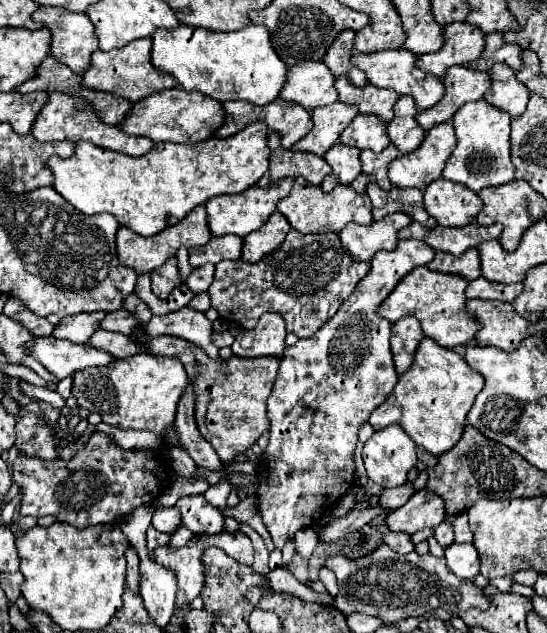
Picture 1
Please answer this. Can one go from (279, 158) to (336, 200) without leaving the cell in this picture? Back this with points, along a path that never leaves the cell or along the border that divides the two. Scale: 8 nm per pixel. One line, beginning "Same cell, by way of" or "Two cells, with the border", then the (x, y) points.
Two cells, with the border (295, 179), (298, 176), (303, 176), (308, 182), (310, 182), (310, 184), (314, 184), (314, 186), (320, 187)

